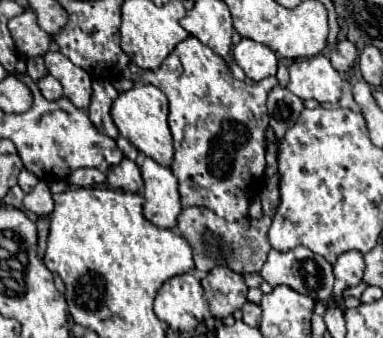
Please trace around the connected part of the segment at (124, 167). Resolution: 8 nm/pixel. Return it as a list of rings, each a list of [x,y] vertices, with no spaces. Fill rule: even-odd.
[[[123,158],[117,166],[111,166],[107,172],[107,184],[111,188],[121,188],[125,192],[141,192],[143,178],[139,166],[127,158]]]

